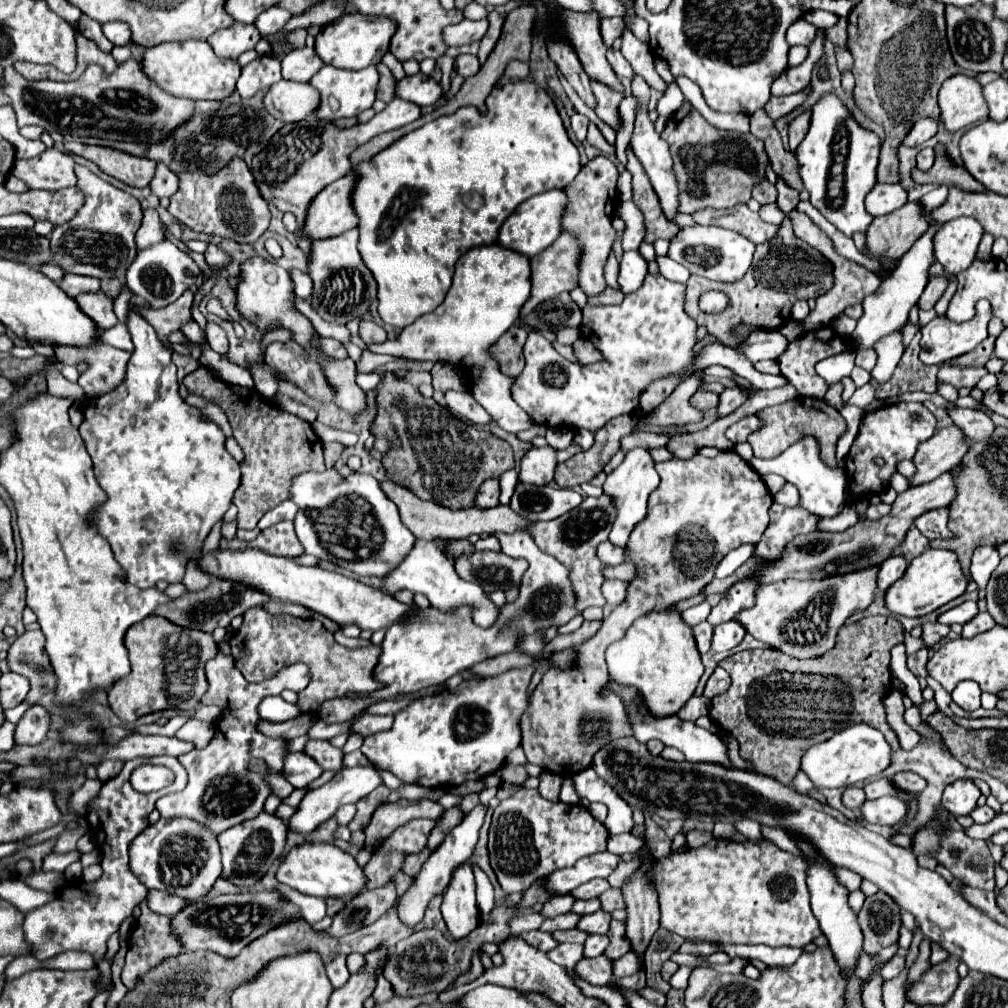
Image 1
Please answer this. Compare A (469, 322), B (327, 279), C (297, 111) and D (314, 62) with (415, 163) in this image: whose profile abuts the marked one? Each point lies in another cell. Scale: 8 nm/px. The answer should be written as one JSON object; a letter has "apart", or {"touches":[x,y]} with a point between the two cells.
{"A":{"touches":[451,283]},"B":{"touches":[366,265]},"C":"apart","D":"apart"}

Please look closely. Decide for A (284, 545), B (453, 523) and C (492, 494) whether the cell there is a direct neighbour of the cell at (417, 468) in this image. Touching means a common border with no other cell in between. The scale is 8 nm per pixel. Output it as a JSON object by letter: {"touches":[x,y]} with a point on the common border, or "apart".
{"A":"apart","B":{"touches":[424,499]},"C":{"touches":[478,487]}}

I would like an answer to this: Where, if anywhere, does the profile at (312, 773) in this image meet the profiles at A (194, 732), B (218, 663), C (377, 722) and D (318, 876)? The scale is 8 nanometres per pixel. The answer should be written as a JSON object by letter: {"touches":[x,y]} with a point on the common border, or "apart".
{"A":"apart","B":{"touches":[285,761]},"C":"apart","D":"apart"}

